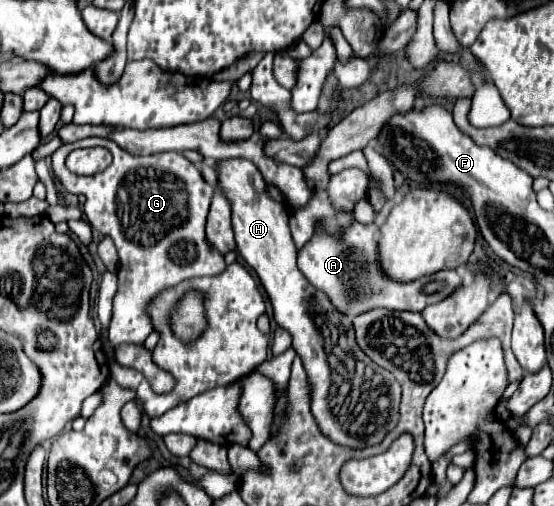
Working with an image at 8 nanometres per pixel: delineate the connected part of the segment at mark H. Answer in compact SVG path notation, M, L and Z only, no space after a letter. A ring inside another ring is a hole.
M231 158L227 162L221 162L219 164L219 188L231 200L231 206L233 206L233 230L235 230L237 250L243 256L243 260L257 272L265 292L269 294L269 300L273 306L273 318L277 326L291 334L293 338L291 348L303 360L303 366L309 378L309 390L311 390L311 412L313 412L313 418L321 434L325 434L325 438L329 438L331 442L337 442L339 446L349 446L349 448L381 444L385 434L397 426L401 384L397 384L393 374L389 374L387 370L377 366L367 354L363 354L363 350L355 342L351 318L341 314L329 302L329 296L325 296L325 292L315 290L303 278L301 270L297 268L297 248L289 232L287 208L285 204L279 204L265 194L267 182L263 180L257 166L243 158ZM329 352L341 352L337 356L331 356L335 364L329 362Z

